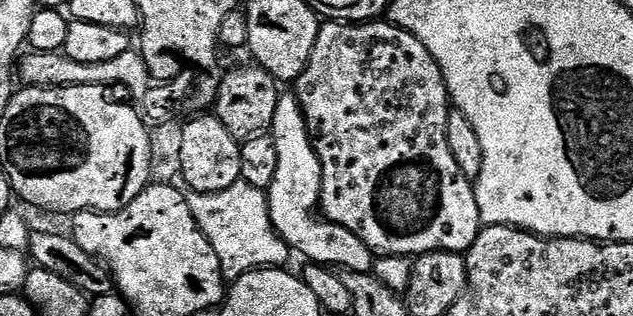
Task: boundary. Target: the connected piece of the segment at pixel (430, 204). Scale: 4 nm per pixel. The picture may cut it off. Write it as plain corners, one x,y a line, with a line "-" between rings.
388,19
363,23
325,20
318,31
318,39
314,43
310,63
306,63
306,71
302,71
302,75
294,83
294,92
304,107
304,118
308,120
308,134
312,136
312,145
320,160
319,208
324,209
323,216
327,220
346,227
354,235
358,235
358,239
362,239
362,243
366,243
366,247
376,255
385,257
402,255
415,259
425,253
440,250
446,253
467,254
468,248
474,243
474,239
478,239
482,228
476,190
469,174
464,173
462,167
458,167
458,159
454,159
454,151
450,151
448,142
450,98
440,65
413,33
399,29

